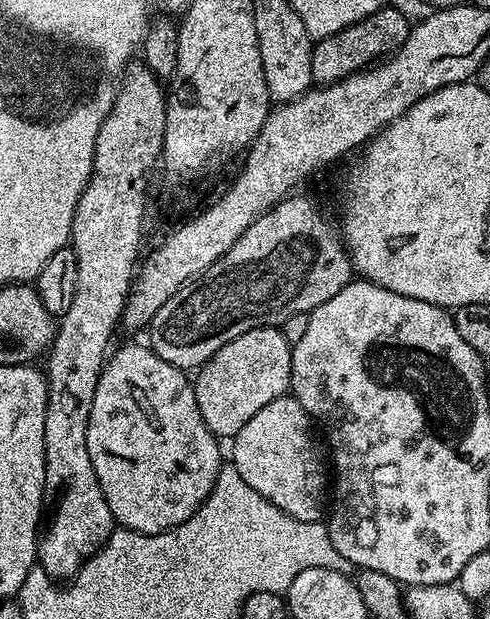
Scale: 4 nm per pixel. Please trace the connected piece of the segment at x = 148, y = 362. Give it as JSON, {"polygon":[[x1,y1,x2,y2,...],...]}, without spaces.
{"polygon":[[131,342,114,354,115,351,104,361,103,371,99,373,97,380,97,392,93,396,93,412,89,412,89,428,87,429,89,460,93,460,93,472,97,472,101,492,109,504,109,512,113,512,116,523,120,527,135,530,139,534,160,534,189,520,189,516,193,516,193,512,197,512,197,508,201,508,201,504,211,495,211,489,217,480,221,465,221,459,219,459,221,442,213,432,209,432,205,420,201,420,201,408,197,408,197,396,192,379,184,371,161,360,161,356,157,356,157,352,147,344,138,346,137,343]]}

